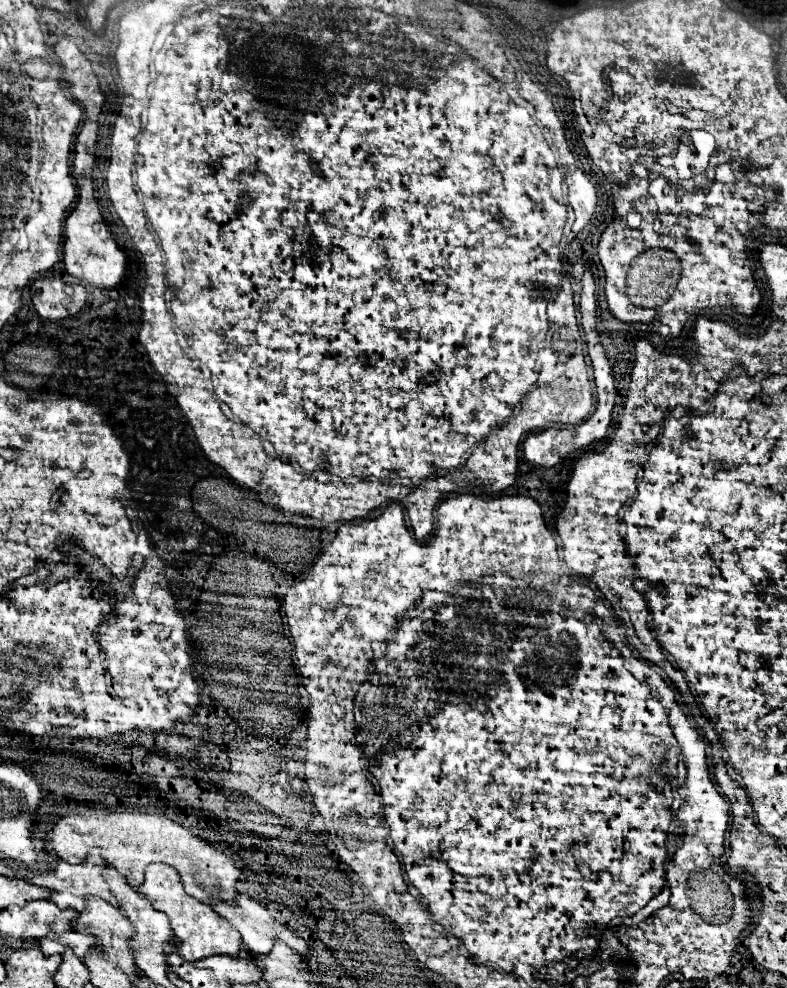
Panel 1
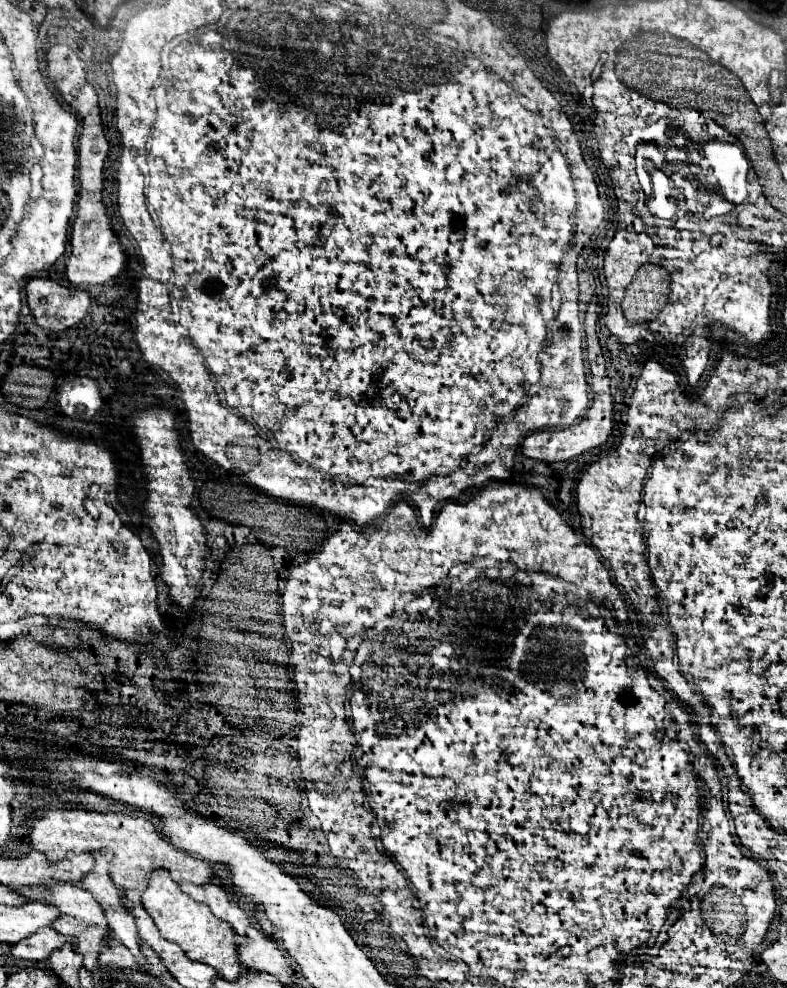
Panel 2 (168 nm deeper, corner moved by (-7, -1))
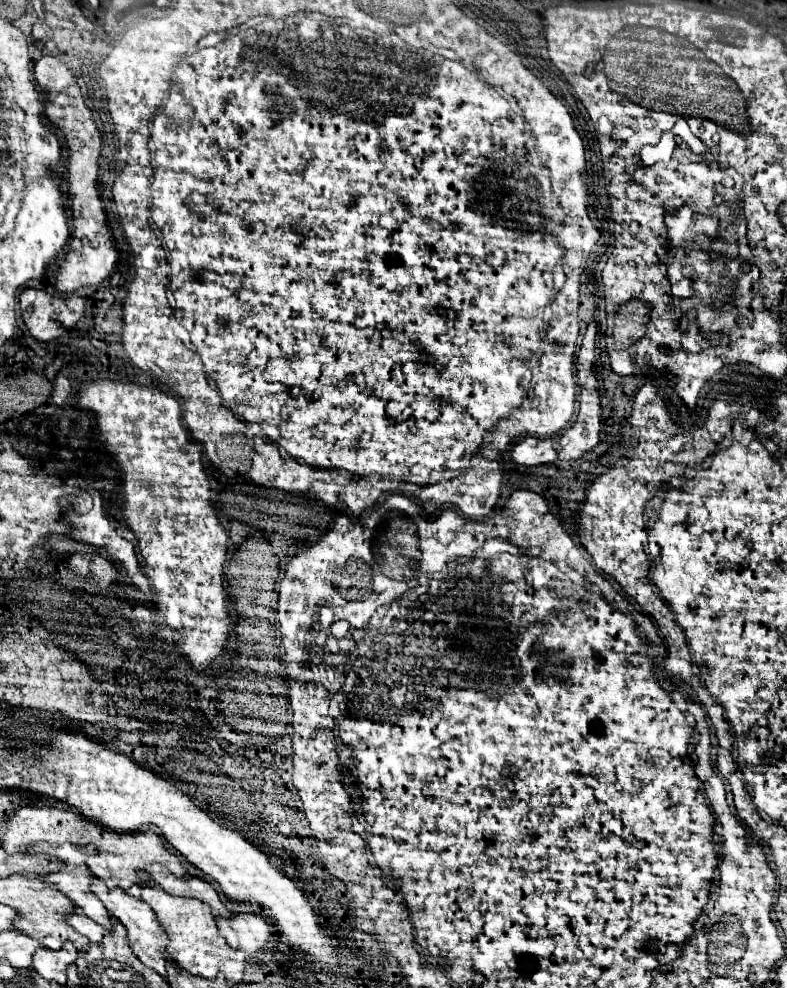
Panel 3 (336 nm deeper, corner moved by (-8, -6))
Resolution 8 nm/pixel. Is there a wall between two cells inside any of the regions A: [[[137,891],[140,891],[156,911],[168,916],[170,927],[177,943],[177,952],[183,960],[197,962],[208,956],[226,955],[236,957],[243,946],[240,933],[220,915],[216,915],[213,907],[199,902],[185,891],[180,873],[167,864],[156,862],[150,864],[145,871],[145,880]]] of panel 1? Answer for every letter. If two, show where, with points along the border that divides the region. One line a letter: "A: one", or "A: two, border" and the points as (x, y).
A: one

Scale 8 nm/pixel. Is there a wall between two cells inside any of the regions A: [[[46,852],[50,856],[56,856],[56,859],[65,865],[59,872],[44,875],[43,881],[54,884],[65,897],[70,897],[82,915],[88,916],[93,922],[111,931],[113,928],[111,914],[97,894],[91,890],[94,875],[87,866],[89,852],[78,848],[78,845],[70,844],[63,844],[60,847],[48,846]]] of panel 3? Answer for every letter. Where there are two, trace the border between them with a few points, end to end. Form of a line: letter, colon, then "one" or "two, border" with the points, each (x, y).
A: one

